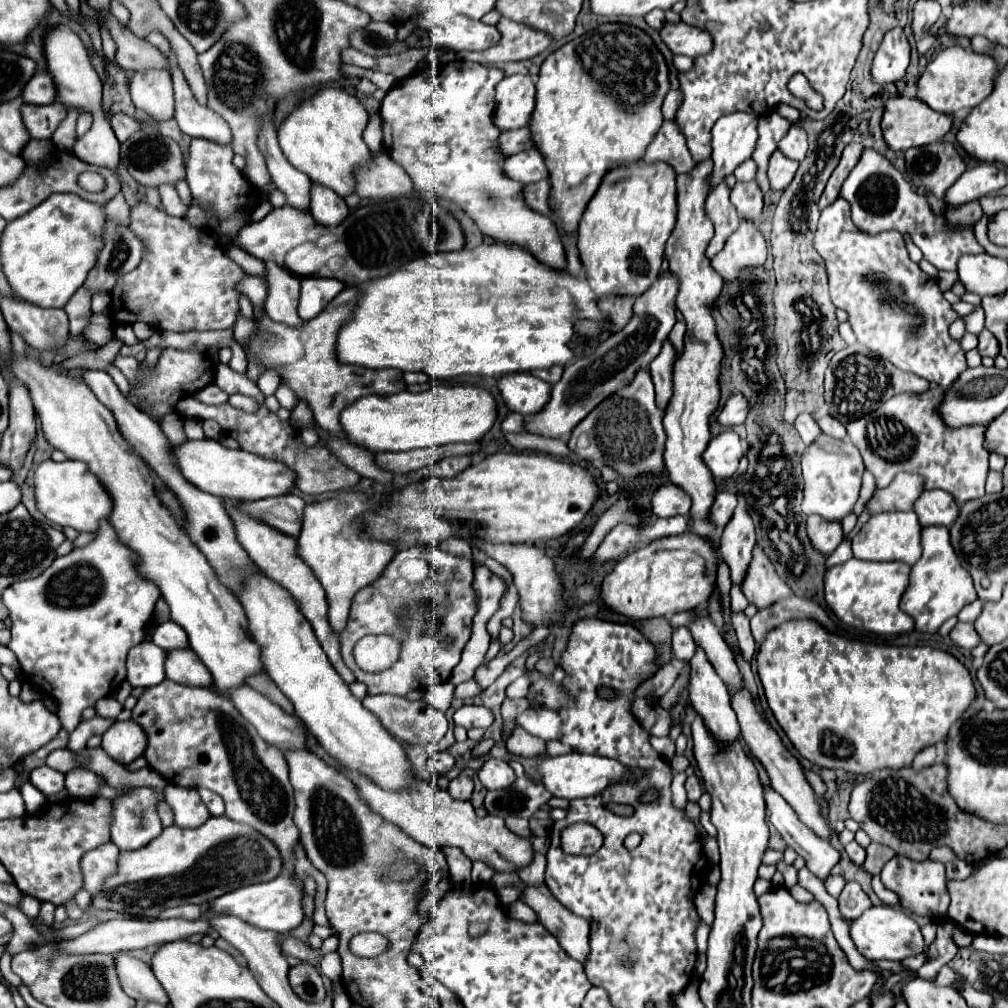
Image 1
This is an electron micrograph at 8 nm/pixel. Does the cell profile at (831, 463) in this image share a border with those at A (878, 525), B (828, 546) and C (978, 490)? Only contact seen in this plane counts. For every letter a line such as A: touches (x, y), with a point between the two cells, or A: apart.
A: apart
B: touches (824, 518)
C: touches (858, 450)

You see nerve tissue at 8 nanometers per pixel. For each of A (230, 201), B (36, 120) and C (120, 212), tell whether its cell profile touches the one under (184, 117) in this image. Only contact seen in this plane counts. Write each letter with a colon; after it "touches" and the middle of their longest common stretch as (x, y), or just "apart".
A: touches (211, 141)
B: apart
C: apart

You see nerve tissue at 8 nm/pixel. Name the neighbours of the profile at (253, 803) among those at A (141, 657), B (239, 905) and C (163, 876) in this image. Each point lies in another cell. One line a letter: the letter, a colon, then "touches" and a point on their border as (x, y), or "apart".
A: touches (155, 684)
B: touches (289, 874)
C: touches (259, 833)

